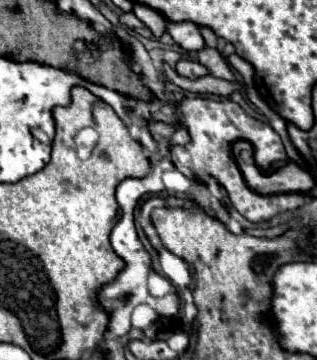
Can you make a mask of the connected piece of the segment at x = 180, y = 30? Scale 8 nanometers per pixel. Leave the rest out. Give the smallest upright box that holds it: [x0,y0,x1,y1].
[168,22,206,52]

